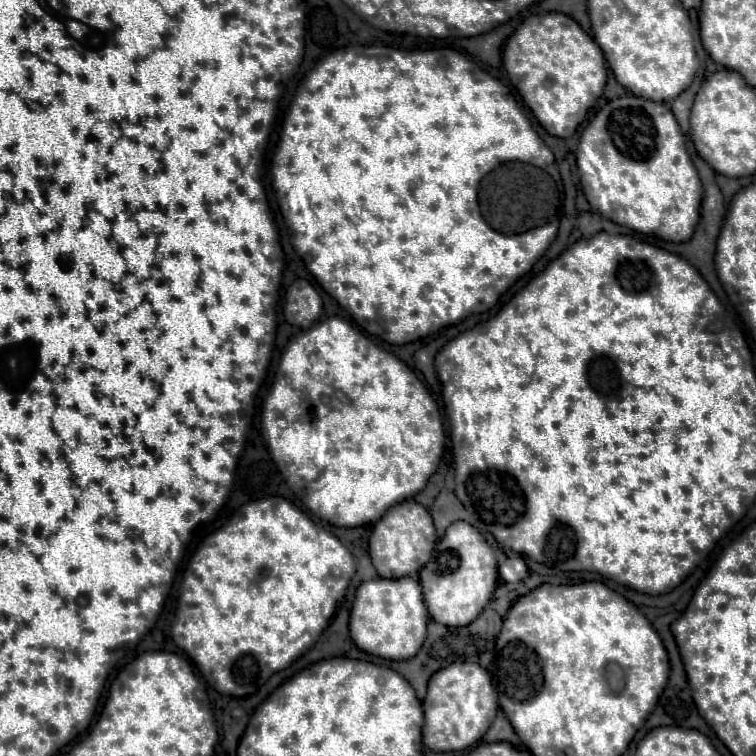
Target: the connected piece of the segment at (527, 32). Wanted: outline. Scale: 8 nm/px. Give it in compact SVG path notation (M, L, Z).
M548 12L530 16L508 38L504 48L504 68L548 134L568 138L586 118L592 104L606 86L606 62L596 42L566 14Z

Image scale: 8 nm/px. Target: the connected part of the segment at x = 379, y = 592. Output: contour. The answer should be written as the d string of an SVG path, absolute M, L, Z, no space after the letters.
M404 576L398 580L374 578L362 582L350 612L350 636L356 646L368 654L386 660L408 660L416 656L426 638L428 610L418 580Z

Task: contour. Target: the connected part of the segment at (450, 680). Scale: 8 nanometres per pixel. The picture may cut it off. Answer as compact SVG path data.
M454 662L448 668L438 670L428 682L428 694L424 700L426 724L422 728L424 746L428 746L434 752L462 752L482 740L482 736L490 728L492 720L496 718L496 712L498 712L498 696L494 692L488 672L482 666L472 664L472 662Z

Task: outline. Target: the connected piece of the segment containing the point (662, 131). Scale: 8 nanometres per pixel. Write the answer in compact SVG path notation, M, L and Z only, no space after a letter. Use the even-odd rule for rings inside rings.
M636 96L608 102L582 132L575 156L582 190L604 218L672 242L692 238L702 184L686 152L680 126L666 104Z

